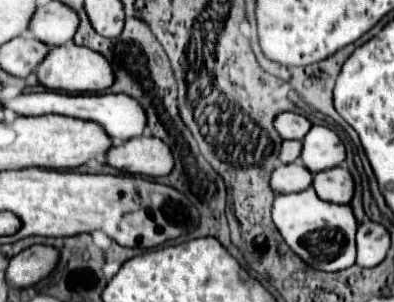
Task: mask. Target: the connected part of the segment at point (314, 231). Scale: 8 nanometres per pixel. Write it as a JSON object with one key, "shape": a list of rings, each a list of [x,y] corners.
{"shape":[[[314,188],[278,194],[272,208],[272,220],[278,226],[286,244],[312,268],[324,272],[338,272],[350,268],[356,262],[356,218],[350,206],[324,202],[316,196]]]}

